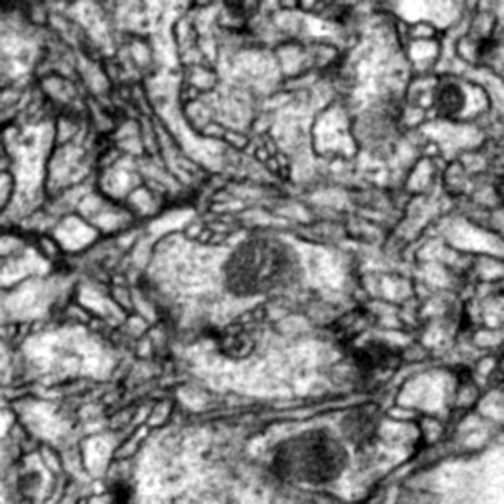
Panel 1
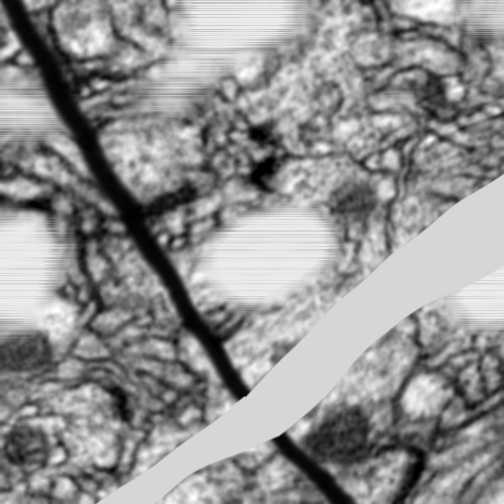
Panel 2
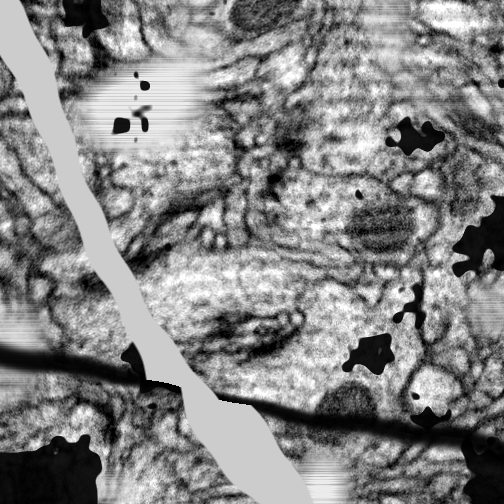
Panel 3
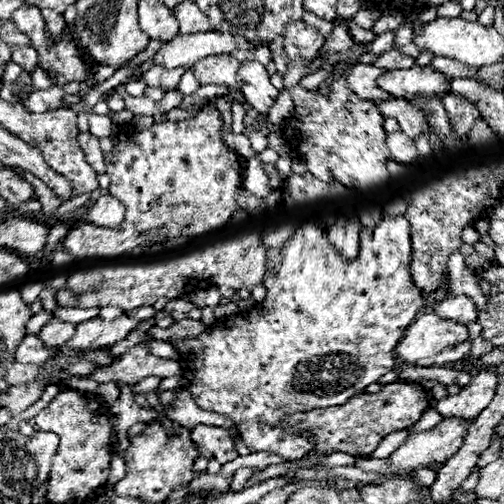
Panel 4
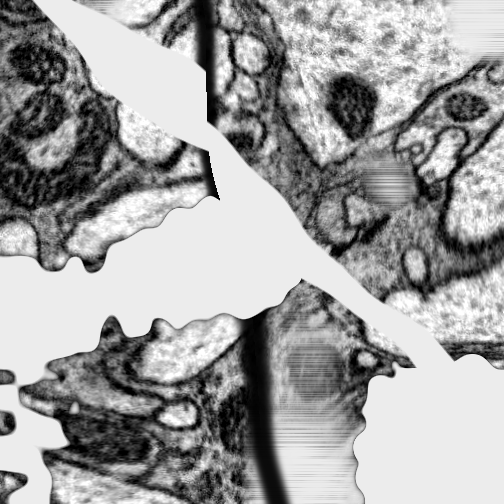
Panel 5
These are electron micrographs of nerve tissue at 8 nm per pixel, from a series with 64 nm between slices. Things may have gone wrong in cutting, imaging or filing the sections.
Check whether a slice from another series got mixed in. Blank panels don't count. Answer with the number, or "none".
5

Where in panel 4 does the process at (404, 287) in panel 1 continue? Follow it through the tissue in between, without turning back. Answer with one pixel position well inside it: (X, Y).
(348, 239)

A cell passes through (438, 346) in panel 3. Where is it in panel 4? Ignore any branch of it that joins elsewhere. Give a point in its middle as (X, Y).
(462, 281)

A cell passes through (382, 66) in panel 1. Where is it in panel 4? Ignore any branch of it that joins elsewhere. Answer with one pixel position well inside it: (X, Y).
(338, 137)

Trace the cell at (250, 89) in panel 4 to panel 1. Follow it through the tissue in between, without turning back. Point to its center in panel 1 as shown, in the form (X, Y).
(295, 60)

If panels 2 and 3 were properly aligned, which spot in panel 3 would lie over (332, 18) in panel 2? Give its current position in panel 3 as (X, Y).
(370, 18)

